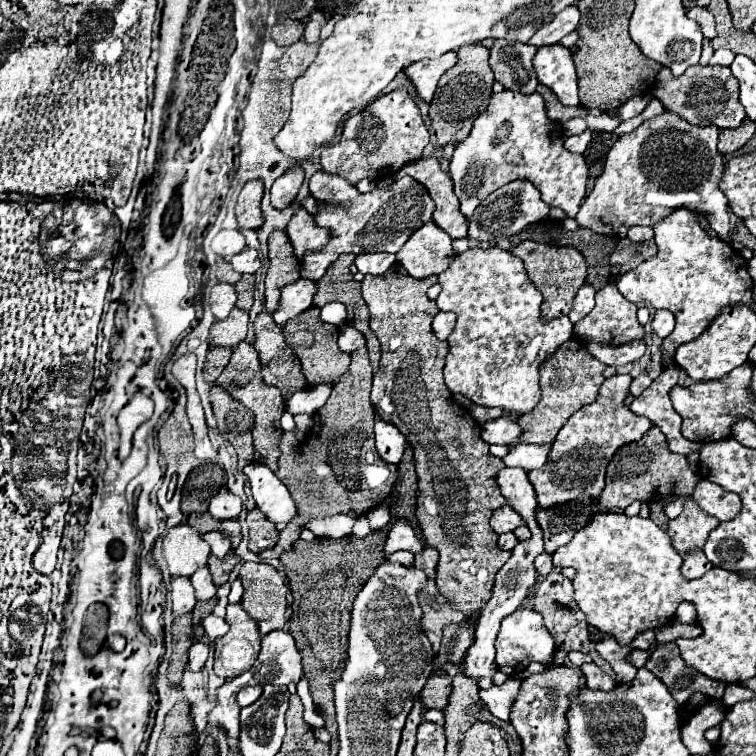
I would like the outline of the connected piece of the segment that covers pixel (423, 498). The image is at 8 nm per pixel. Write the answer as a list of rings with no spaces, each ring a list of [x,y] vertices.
[[[397,262],[391,266],[387,274],[381,276],[365,276],[363,286],[363,300],[371,312],[371,330],[377,334],[381,342],[381,364],[379,372],[373,376],[373,390],[371,402],[379,414],[379,418],[393,422],[407,442],[415,450],[415,470],[419,476],[419,498],[417,498],[417,520],[423,530],[427,546],[433,546],[439,552],[437,564],[437,588],[439,594],[447,598],[453,610],[459,610],[467,616],[465,622],[477,624],[481,614],[481,606],[489,602],[493,592],[493,580],[499,568],[509,560],[511,552],[505,552],[497,546],[499,534],[491,530],[489,520],[493,510],[505,504],[505,498],[497,486],[497,474],[505,468],[501,458],[491,456],[489,444],[481,438],[481,428],[463,406],[453,402],[451,392],[443,382],[443,364],[449,352],[447,342],[435,338],[431,330],[431,320],[439,312],[437,304],[427,298],[427,288],[437,282],[437,276],[429,276],[417,280],[405,272]]]

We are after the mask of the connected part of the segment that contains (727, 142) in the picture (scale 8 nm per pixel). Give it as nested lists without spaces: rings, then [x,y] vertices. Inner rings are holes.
[[[745,120],[739,128],[733,130],[721,130],[719,134],[719,152],[721,154],[731,154],[735,150],[739,150],[743,144],[747,144],[755,134],[755,122]]]

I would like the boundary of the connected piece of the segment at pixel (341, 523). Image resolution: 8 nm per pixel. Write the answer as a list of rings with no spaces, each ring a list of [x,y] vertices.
[[[337,514],[329,518],[316,518],[305,525],[305,528],[315,532],[319,538],[345,538],[351,534],[351,528],[355,524],[355,516],[349,514]]]

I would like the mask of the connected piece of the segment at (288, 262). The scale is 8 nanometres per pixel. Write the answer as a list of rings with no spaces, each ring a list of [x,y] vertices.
[[[273,232],[269,236],[269,270],[265,278],[265,310],[273,312],[279,306],[281,290],[289,282],[299,280],[299,262],[293,256],[291,242],[285,232]]]

